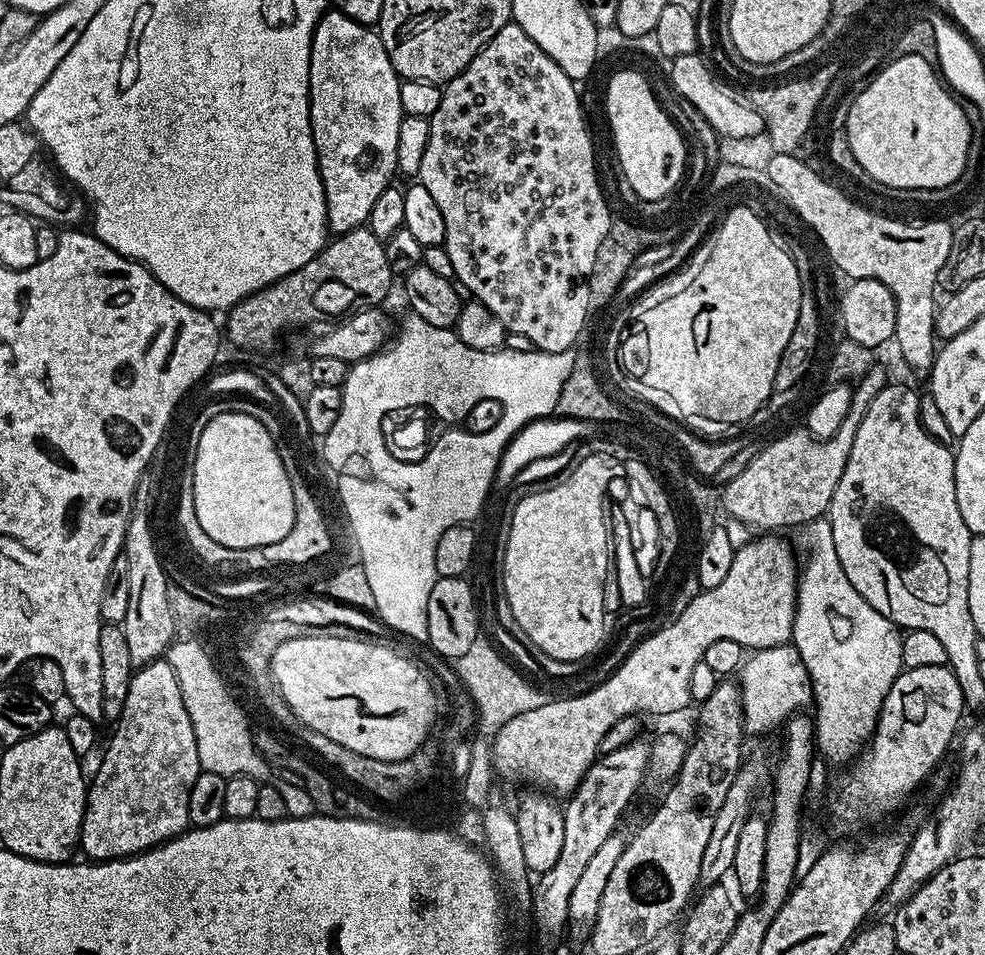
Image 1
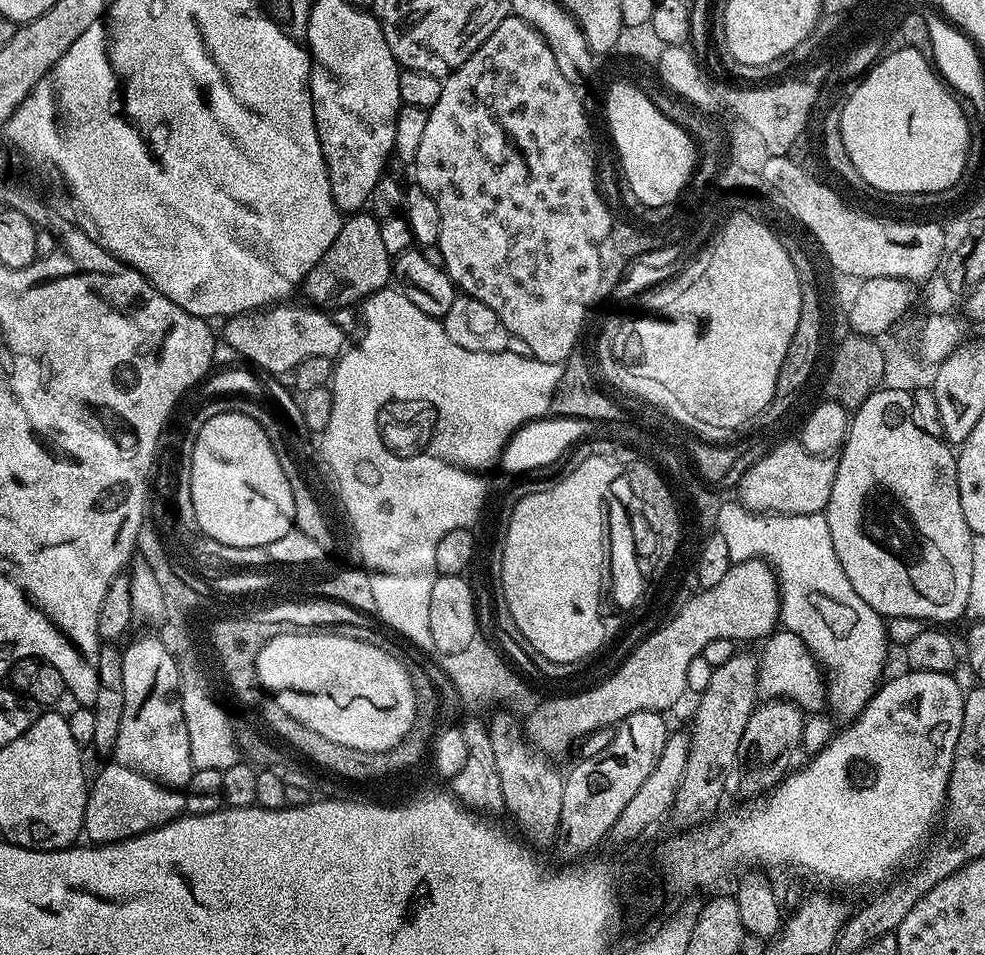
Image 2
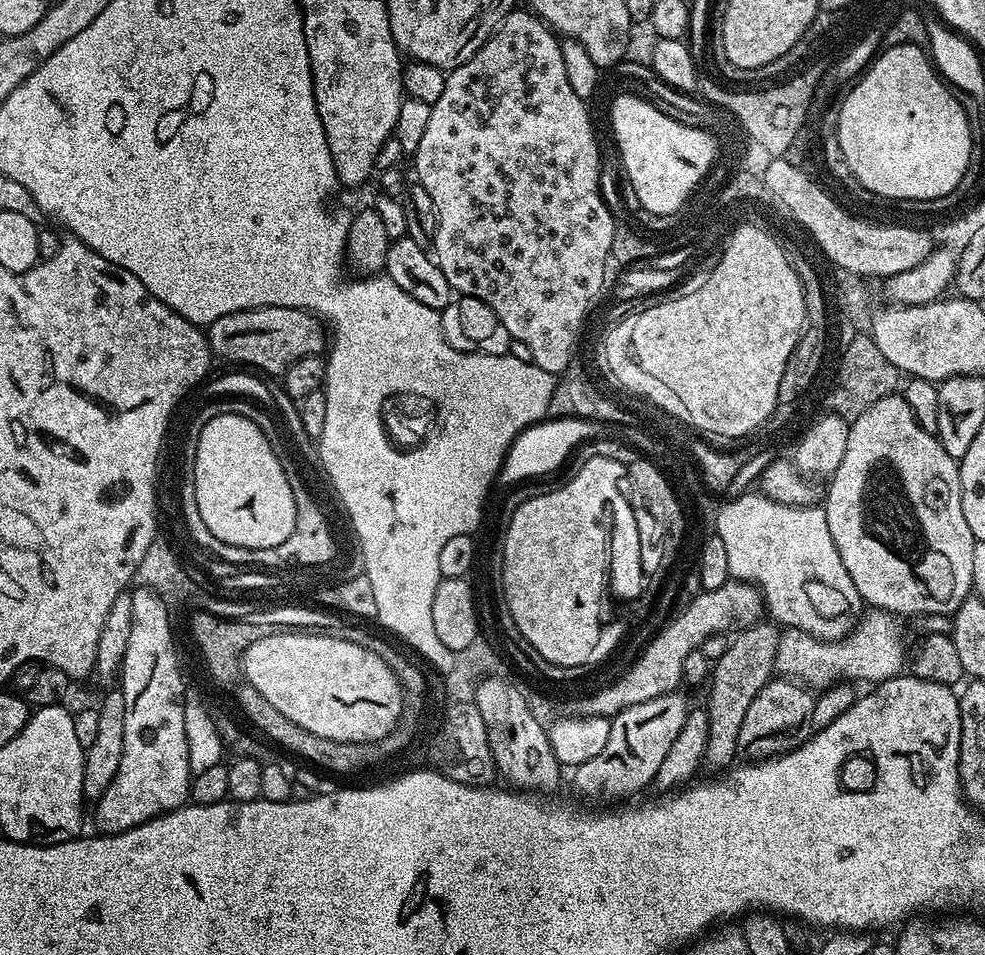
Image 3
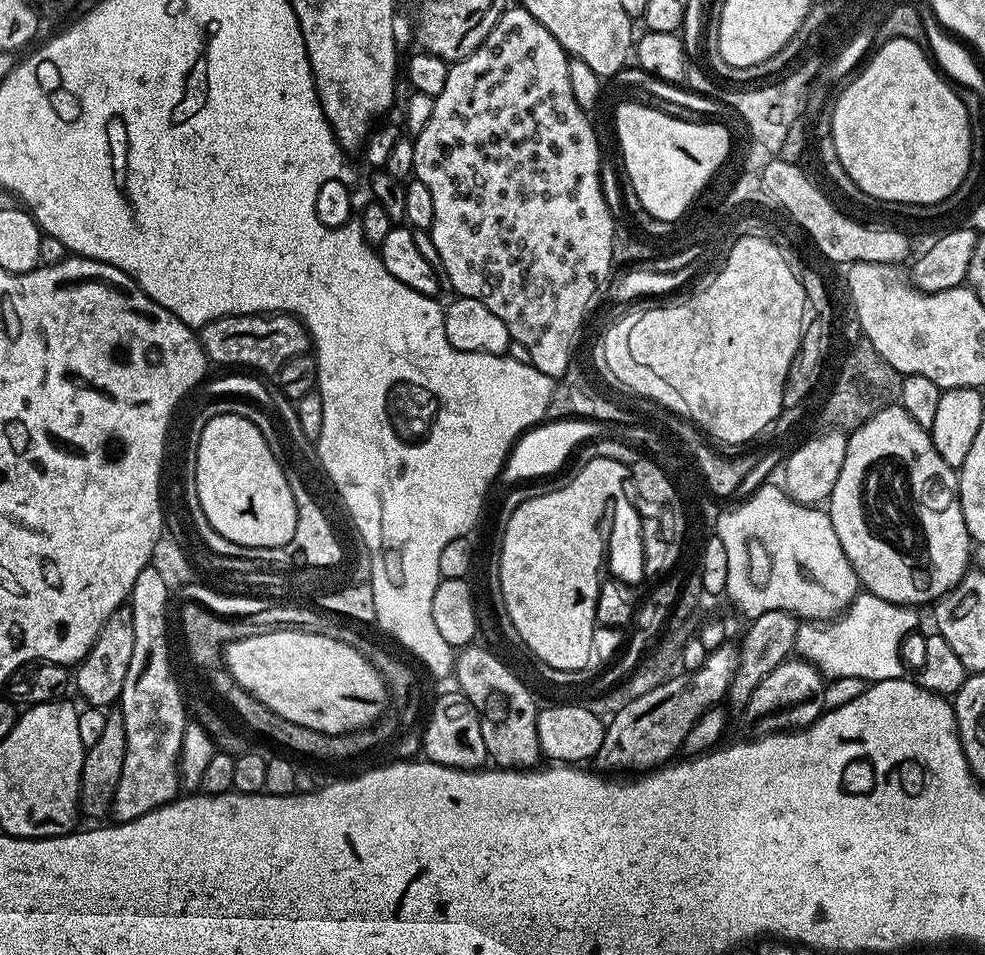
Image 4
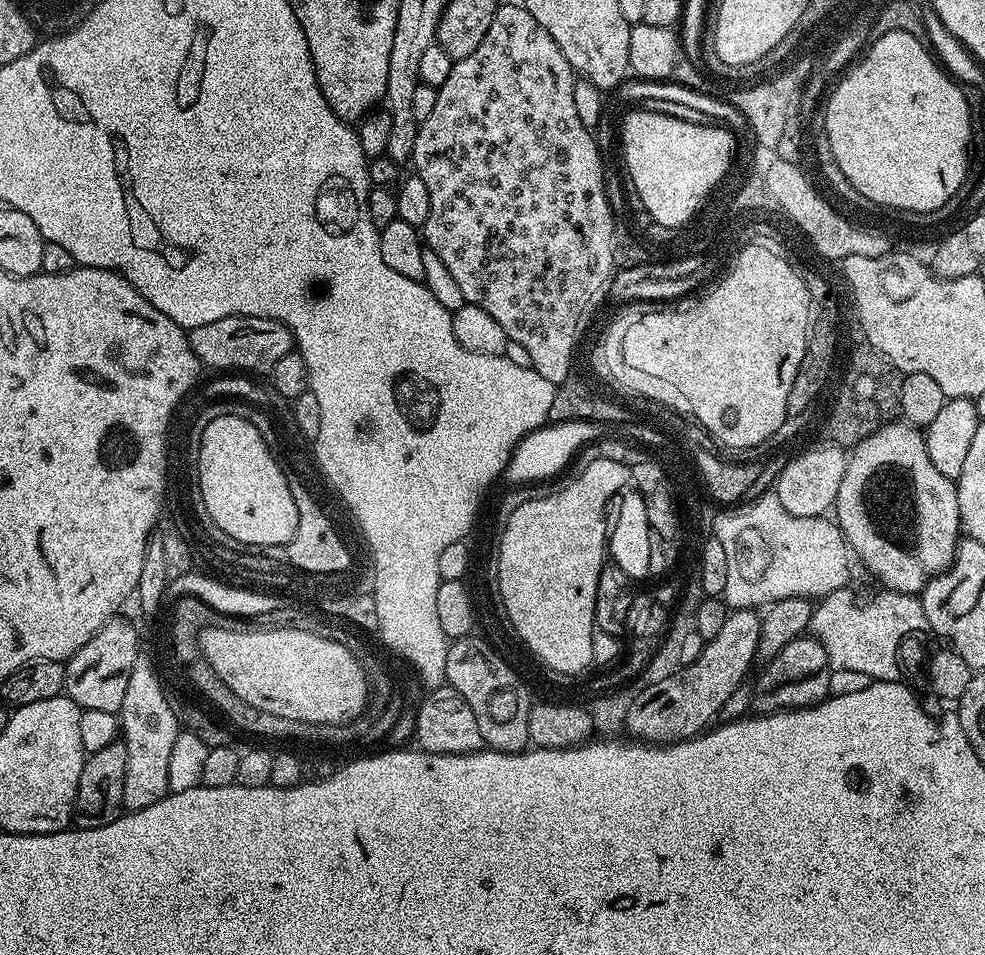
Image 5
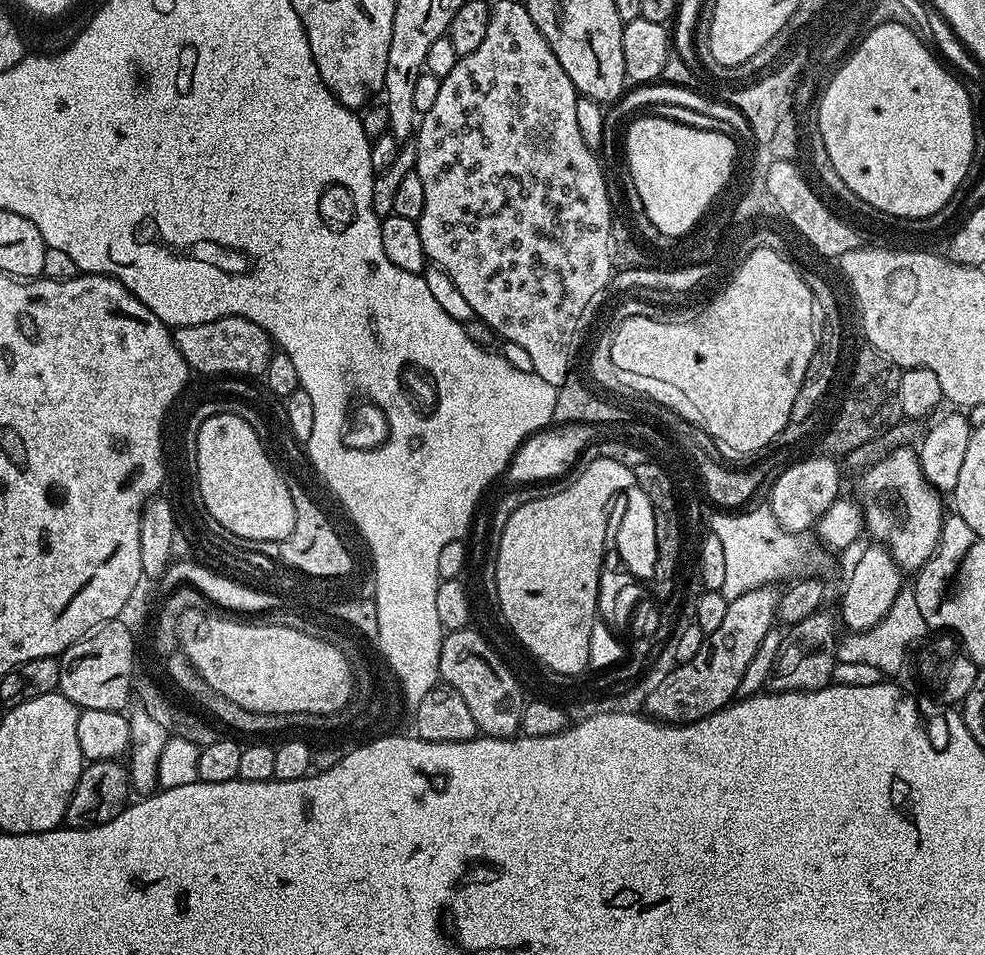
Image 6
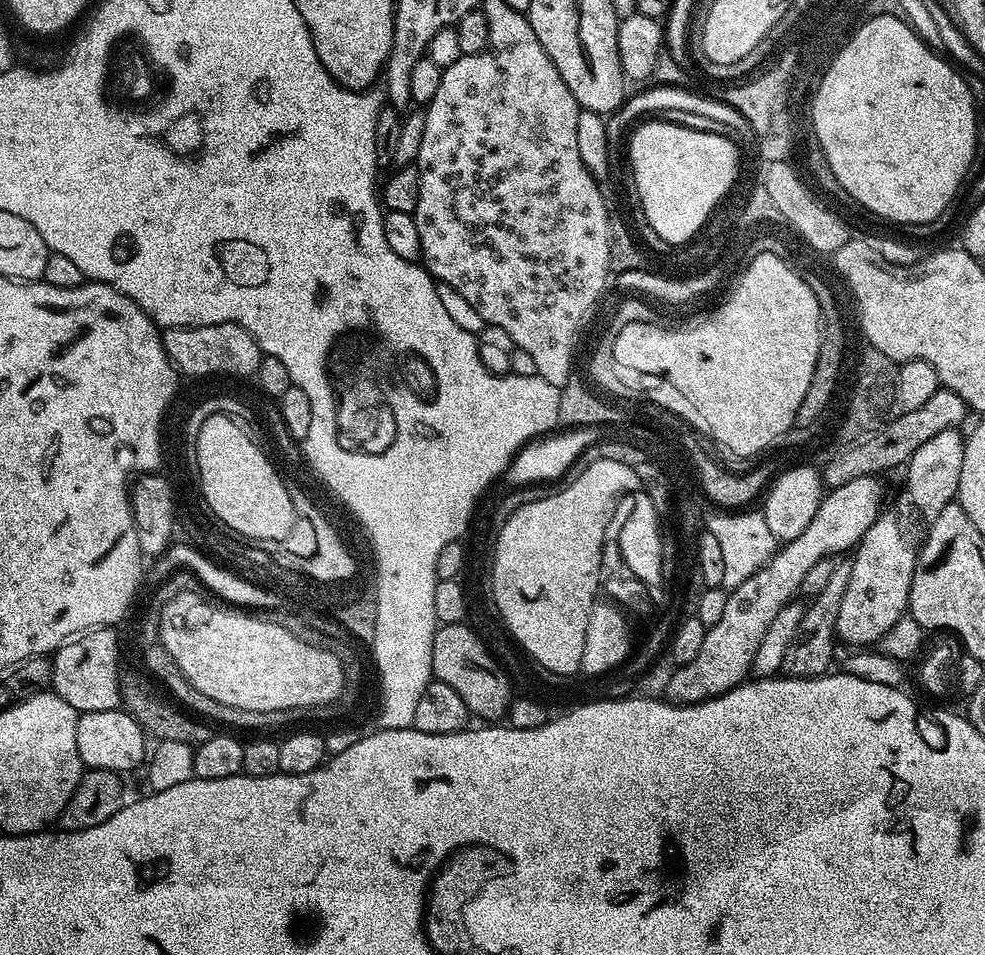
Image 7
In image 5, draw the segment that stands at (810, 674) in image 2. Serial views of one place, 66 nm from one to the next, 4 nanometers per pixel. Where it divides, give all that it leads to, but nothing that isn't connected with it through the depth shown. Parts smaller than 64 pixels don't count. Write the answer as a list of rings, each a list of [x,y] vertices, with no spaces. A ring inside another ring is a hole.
[[[845,586],[819,599],[808,623],[809,635],[823,644],[830,670],[856,670],[860,674],[866,674],[873,681],[898,682],[901,679],[898,654],[902,642],[910,634],[929,629],[923,599],[913,593],[886,590],[882,592],[882,596],[860,603],[856,601],[856,596],[850,589],[851,587]]]

